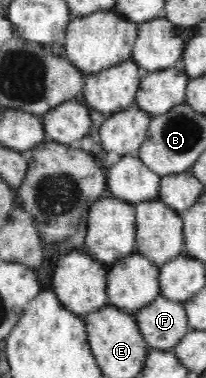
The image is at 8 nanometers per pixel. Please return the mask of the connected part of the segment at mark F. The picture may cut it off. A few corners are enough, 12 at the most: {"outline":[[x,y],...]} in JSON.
{"outline":[[159,296],[135,311],[150,349],[172,351],[189,331],[182,302]]}

